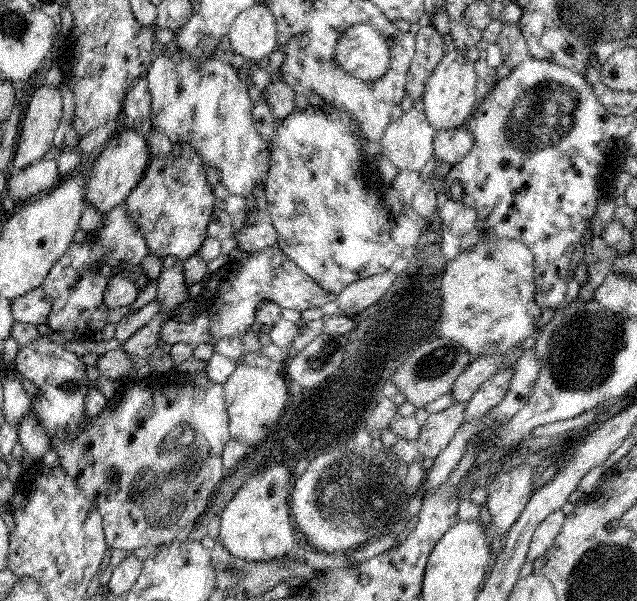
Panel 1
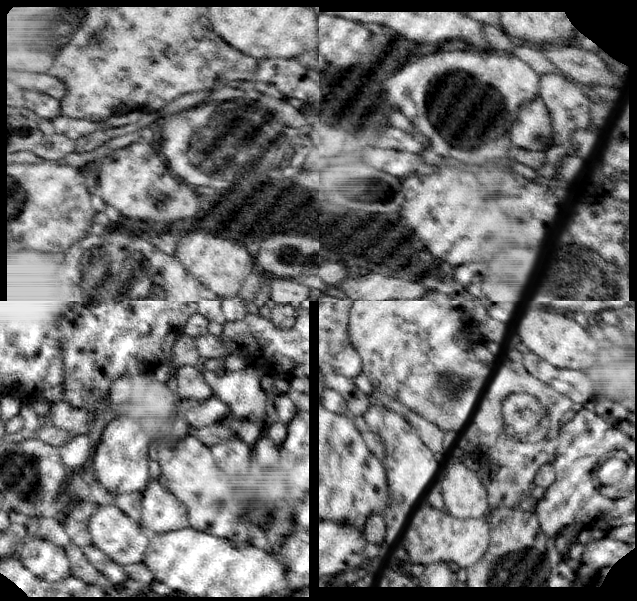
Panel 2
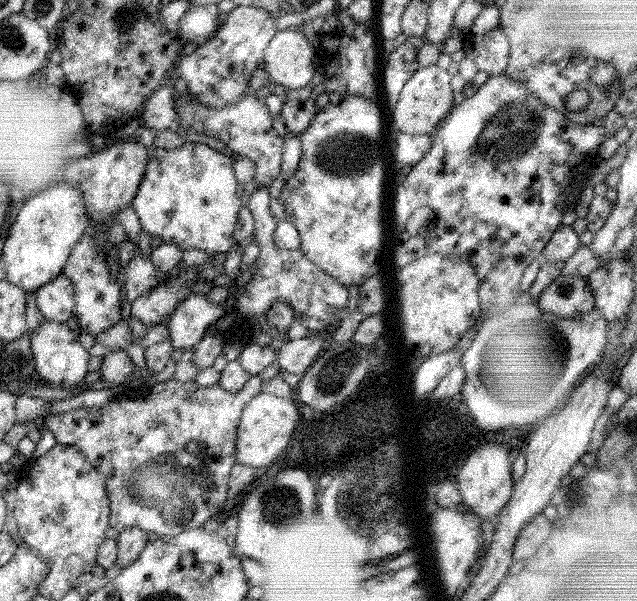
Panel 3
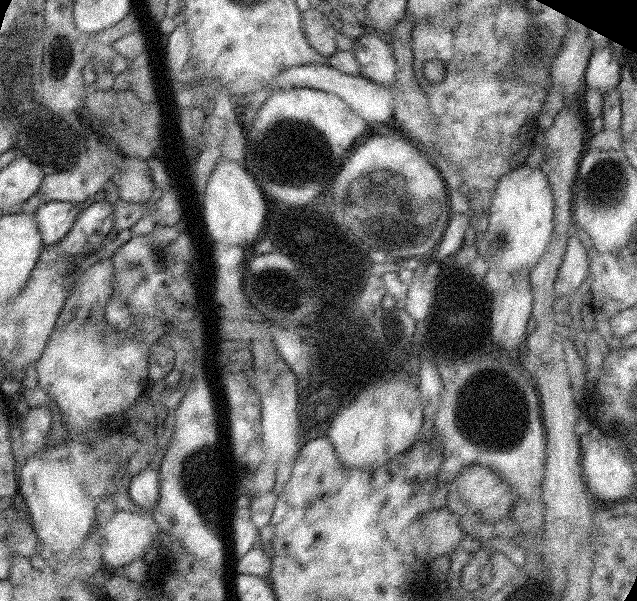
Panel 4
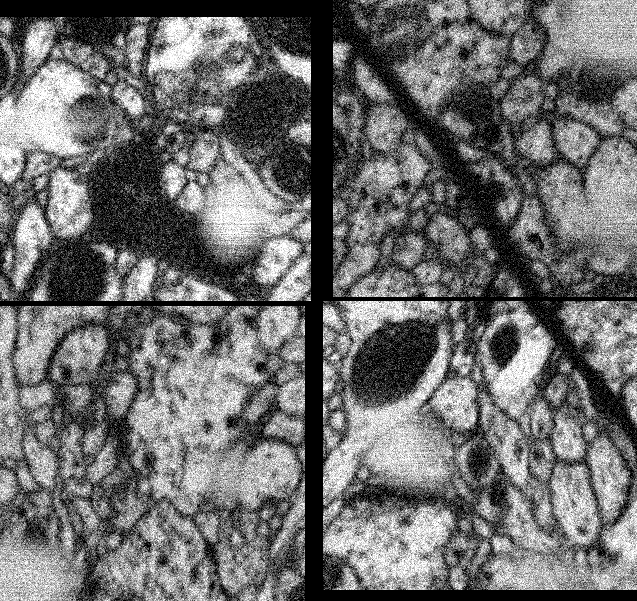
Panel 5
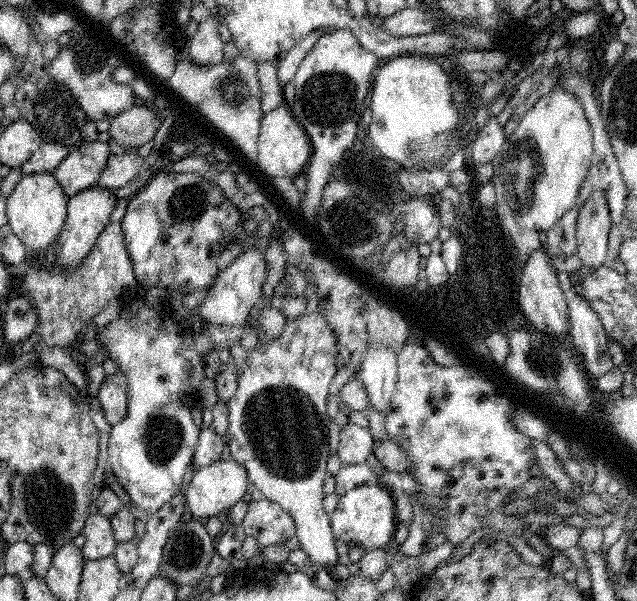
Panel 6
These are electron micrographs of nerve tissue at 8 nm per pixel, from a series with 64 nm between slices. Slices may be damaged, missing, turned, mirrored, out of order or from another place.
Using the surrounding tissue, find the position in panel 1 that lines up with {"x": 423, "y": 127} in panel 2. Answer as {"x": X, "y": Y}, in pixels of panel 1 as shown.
{"x": 536, "y": 371}

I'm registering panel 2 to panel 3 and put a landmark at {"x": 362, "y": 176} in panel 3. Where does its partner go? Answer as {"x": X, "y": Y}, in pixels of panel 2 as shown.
{"x": 447, "y": 356}

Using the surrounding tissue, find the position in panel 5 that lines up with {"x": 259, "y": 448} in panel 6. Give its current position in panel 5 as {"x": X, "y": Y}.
{"x": 418, "y": 373}

